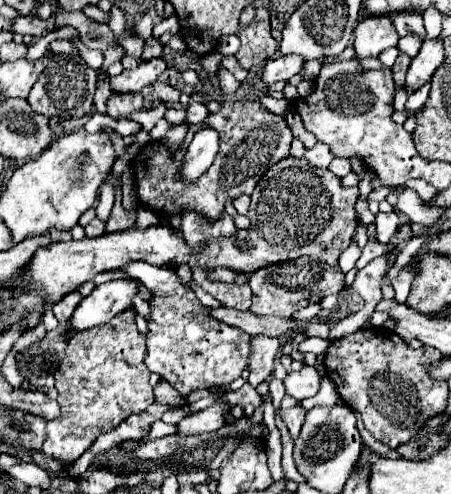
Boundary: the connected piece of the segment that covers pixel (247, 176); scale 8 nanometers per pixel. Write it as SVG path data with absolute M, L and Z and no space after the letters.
M227 99L223 101L223 109L219 113L211 113L207 117L207 125L219 131L221 143L215 163L205 171L205 175L197 183L181 183L179 179L175 179L175 171L201 125L189 127L185 141L175 153L171 153L161 141L149 141L137 153L137 157L131 161L131 169L137 187L137 197L143 205L145 201L156 201L159 211L173 214L174 205L171 201L175 201L175 215L183 215L183 211L195 209L195 213L203 213L203 217L211 217L211 221L215 221L215 217L225 211L225 203L235 201L239 195L251 195L263 173L277 161L289 157L289 147L293 141L291 129L287 127L283 117L269 113L257 101L237 103L233 99Z

